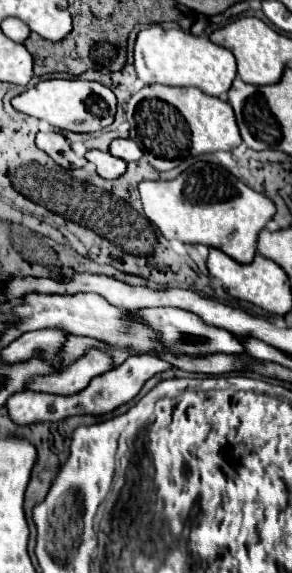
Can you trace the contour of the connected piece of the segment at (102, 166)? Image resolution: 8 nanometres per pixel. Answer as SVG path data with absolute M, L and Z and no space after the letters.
M87 151L85 159L89 163L93 163L97 167L97 173L103 177L103 179L117 179L125 173L125 161L121 161L119 157L113 157L111 153L103 153L103 151Z

